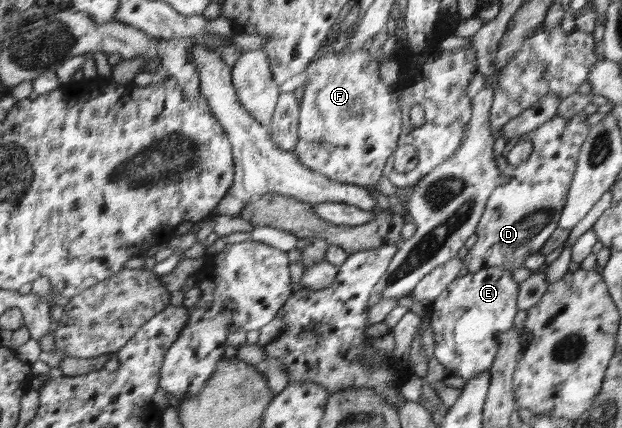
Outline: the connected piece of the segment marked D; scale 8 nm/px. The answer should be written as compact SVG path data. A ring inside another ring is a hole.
M585 112L575 114L570 118L557 114L527 135L515 136L507 140L502 154L496 157L496 164L498 172L502 176L510 176L510 180L492 191L476 227L475 233L478 239L472 248L468 249L468 253L463 259L464 272L478 272L488 267L502 267L513 271L515 268L522 268L528 256L540 251L545 246L550 235L557 230L556 224L558 224L564 212L565 204L568 202L568 192L572 186L573 176L576 174L581 146L588 138L591 129L591 125L588 124L588 117L589 115ZM527 139L532 142L532 153L528 159L518 165L509 165L506 161L506 155L510 149L515 144L526 142Z

